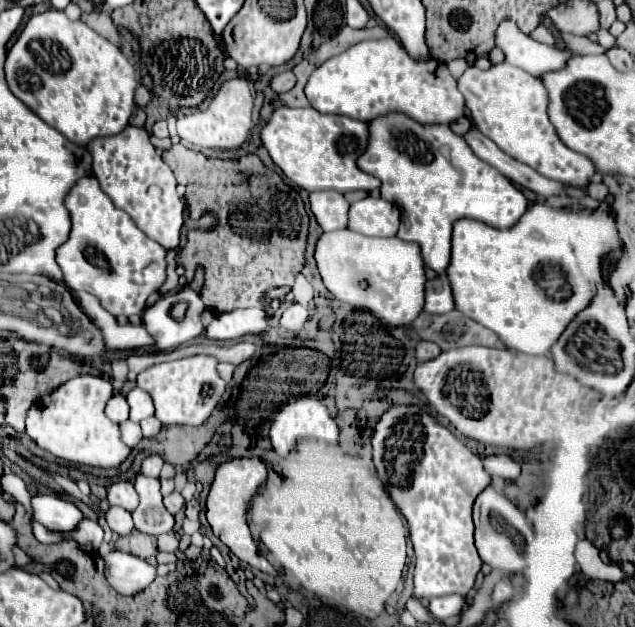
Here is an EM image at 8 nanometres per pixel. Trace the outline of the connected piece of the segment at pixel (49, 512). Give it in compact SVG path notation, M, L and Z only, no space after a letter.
M34 495L32 501L34 519L48 530L60 533L72 531L84 517L80 509L56 495Z

